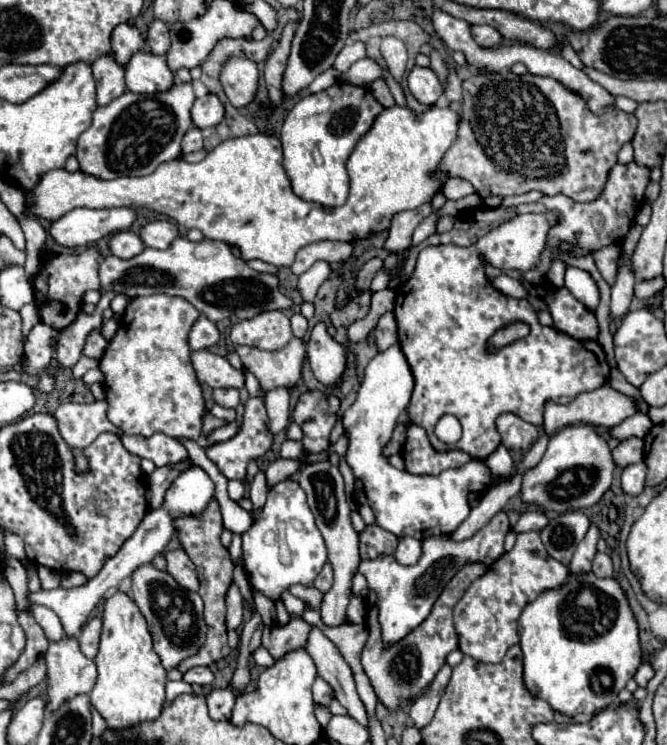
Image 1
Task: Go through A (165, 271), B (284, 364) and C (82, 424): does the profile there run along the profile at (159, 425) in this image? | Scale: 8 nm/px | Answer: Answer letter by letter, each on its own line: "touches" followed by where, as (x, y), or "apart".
A: touches (171, 296)
B: apart
C: touches (109, 419)

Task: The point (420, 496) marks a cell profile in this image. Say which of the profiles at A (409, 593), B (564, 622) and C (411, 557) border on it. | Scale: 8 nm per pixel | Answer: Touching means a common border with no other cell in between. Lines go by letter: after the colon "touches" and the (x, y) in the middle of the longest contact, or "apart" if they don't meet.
A: touches (436, 536)
B: apart
C: touches (411, 536)

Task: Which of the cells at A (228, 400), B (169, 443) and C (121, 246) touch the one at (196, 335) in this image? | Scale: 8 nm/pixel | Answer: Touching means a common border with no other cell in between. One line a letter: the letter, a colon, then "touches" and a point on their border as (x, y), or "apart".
A: apart
B: apart
C: apart

